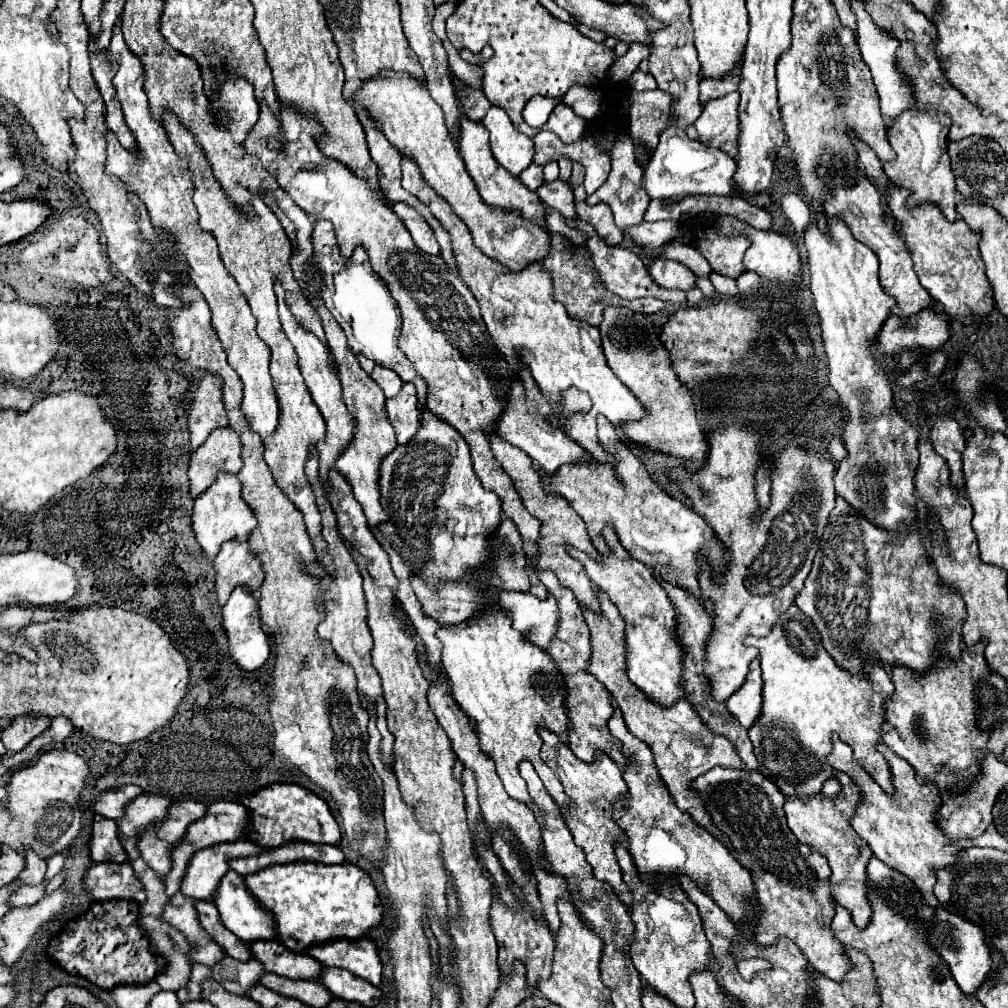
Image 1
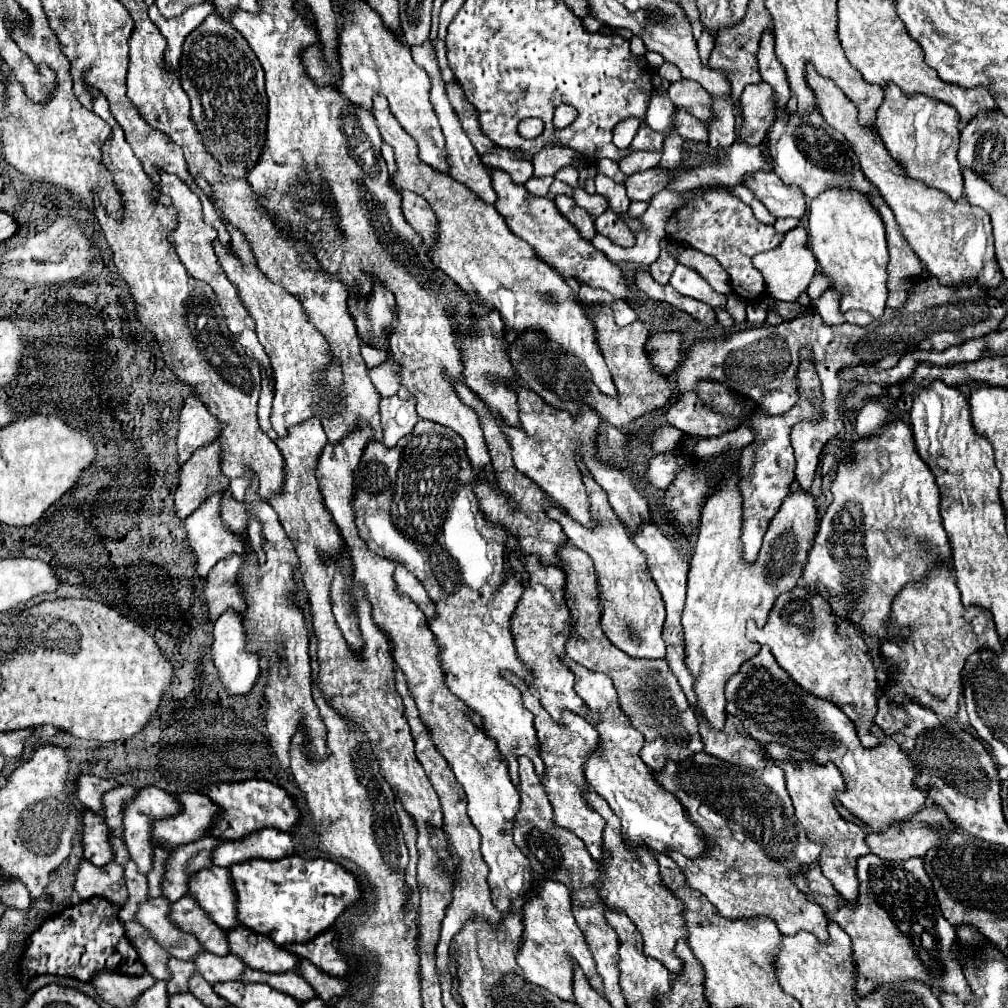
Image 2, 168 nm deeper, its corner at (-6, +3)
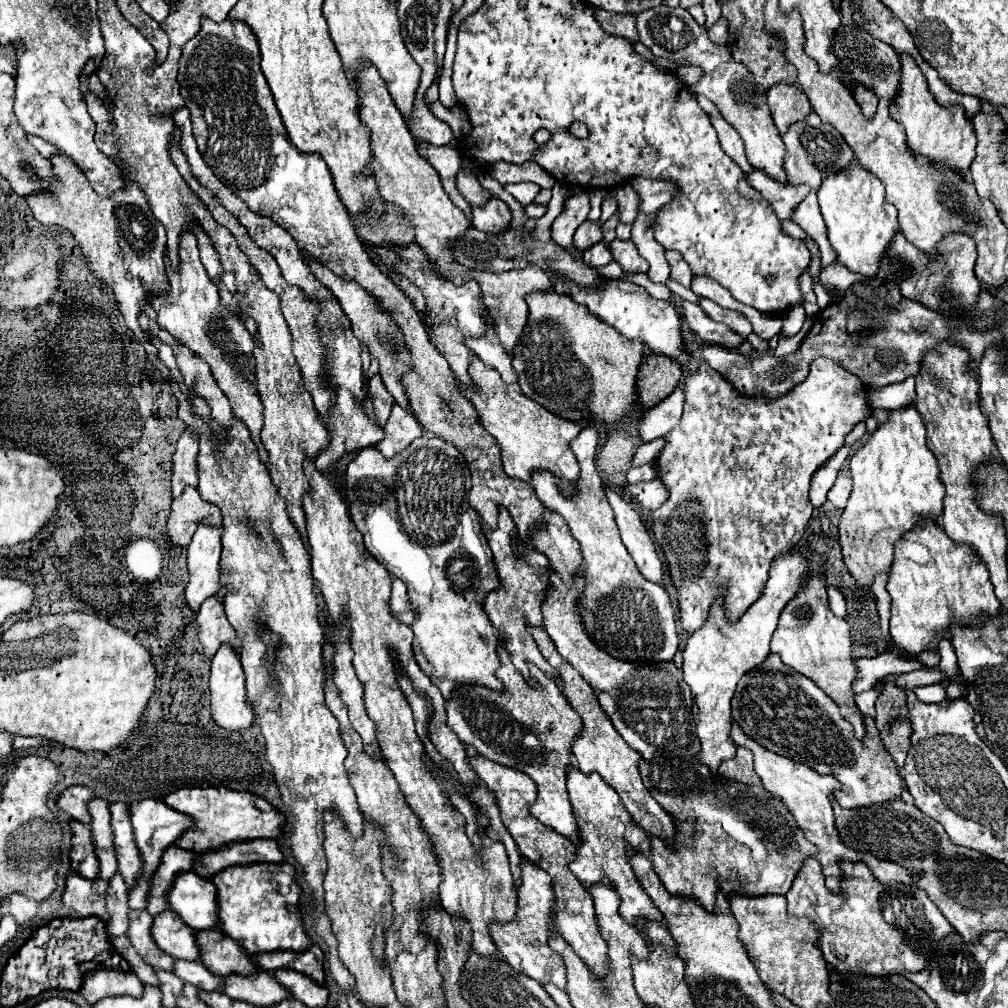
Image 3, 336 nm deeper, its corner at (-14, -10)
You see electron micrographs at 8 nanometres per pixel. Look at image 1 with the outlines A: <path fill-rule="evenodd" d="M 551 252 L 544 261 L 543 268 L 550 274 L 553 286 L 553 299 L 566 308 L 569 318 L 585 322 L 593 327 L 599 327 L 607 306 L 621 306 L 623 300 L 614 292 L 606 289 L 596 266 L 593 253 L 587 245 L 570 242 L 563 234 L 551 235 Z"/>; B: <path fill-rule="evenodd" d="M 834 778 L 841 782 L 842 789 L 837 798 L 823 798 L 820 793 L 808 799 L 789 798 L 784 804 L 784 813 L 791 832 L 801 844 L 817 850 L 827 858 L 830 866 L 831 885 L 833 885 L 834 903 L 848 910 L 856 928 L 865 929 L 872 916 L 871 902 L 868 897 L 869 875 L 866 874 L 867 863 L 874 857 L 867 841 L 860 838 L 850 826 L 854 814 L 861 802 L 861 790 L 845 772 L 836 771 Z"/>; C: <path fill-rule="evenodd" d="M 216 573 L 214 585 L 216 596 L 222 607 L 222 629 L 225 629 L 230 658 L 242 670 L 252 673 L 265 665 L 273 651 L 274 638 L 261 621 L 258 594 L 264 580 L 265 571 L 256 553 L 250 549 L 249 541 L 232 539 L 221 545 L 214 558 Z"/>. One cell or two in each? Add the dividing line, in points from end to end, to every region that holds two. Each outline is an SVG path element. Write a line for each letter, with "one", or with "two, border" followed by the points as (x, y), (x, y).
A: one
B: one
C: two, border (256, 592), (240, 584), (228, 596), (223, 607)

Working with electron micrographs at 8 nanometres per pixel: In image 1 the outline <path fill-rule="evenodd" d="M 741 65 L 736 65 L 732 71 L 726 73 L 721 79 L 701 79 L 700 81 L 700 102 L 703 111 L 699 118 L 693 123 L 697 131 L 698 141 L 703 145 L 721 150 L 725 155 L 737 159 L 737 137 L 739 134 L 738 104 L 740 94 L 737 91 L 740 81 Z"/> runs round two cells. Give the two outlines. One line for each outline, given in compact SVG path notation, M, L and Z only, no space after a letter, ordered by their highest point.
M736 65L721 79L701 79L699 86L701 104L706 104L709 99L722 98L726 94L737 91L740 74L741 65Z
M738 91L722 98L709 99L702 105L703 111L693 123L698 141L703 145L721 150L725 155L737 159L737 137L739 134Z

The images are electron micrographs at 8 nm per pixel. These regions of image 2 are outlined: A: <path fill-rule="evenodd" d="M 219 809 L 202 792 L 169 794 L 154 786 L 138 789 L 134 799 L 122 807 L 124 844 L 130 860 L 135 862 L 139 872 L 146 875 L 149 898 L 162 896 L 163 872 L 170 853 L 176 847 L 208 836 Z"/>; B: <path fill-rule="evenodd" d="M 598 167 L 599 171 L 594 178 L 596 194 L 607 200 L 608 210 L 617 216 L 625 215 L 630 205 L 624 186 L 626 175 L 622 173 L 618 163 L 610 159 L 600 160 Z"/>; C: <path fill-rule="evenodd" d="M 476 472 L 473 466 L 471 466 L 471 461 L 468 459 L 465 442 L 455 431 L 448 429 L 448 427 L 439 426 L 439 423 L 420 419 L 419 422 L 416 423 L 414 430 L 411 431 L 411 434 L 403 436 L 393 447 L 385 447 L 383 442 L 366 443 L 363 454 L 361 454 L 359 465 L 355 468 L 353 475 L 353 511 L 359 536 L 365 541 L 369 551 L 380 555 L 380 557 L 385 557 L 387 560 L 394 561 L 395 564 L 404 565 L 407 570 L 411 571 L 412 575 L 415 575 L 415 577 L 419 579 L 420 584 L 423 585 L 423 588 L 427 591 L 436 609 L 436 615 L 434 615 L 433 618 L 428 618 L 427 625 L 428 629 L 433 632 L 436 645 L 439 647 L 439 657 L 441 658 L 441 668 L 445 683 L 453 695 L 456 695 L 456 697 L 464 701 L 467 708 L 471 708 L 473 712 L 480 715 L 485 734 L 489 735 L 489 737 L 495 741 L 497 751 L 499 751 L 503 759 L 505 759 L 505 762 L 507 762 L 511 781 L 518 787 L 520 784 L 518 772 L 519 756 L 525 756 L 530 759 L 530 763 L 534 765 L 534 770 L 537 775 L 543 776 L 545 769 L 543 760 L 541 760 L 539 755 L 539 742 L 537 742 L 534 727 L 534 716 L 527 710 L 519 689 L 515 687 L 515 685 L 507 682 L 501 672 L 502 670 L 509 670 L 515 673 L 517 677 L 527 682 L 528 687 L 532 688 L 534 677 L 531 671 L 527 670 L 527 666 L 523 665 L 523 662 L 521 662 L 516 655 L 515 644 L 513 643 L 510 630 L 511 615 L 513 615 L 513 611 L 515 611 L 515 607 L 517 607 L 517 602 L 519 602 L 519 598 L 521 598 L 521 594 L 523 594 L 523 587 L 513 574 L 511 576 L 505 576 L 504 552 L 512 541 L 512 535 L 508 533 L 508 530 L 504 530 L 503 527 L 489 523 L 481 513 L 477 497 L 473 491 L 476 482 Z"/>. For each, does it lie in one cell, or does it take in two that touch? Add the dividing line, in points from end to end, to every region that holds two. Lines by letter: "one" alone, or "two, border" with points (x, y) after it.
A: two, border (172, 794), (180, 808), (175, 814), (163, 816), (152, 825), (152, 859), (146, 874)
B: two, border (598, 171), (611, 178), (623, 184)
C: one

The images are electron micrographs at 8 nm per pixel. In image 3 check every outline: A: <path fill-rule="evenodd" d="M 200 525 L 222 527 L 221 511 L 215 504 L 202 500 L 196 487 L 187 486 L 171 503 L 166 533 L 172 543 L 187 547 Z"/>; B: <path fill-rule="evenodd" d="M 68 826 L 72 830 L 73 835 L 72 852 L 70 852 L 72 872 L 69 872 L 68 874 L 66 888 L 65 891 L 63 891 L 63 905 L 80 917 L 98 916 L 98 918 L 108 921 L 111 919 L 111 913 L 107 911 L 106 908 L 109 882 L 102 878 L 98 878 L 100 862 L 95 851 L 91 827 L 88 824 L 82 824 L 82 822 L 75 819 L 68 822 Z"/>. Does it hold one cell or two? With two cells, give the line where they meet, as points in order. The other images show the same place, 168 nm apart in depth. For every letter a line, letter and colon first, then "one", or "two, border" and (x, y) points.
A: one
B: two, border (72, 871), (75, 870), (89, 879), (98, 878)

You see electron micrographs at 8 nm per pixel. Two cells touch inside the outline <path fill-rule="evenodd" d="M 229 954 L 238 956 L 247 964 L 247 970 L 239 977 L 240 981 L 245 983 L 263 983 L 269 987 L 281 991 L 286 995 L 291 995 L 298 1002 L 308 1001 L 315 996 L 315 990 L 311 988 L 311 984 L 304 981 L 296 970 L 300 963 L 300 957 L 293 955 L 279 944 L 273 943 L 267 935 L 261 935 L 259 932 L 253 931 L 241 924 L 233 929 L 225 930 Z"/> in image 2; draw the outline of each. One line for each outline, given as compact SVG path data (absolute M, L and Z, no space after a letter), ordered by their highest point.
M241 924L225 930L229 954L238 956L247 964L247 968L266 971L272 974L284 974L297 970L300 957L293 955L279 944L273 943L267 935L261 935Z
M248 968L241 977L240 981L245 983L263 983L269 987L281 991L286 995L291 995L298 1002L308 1001L315 996L315 990L311 988L311 984L304 981L296 970L287 971L284 974L272 974L266 971L256 971Z

